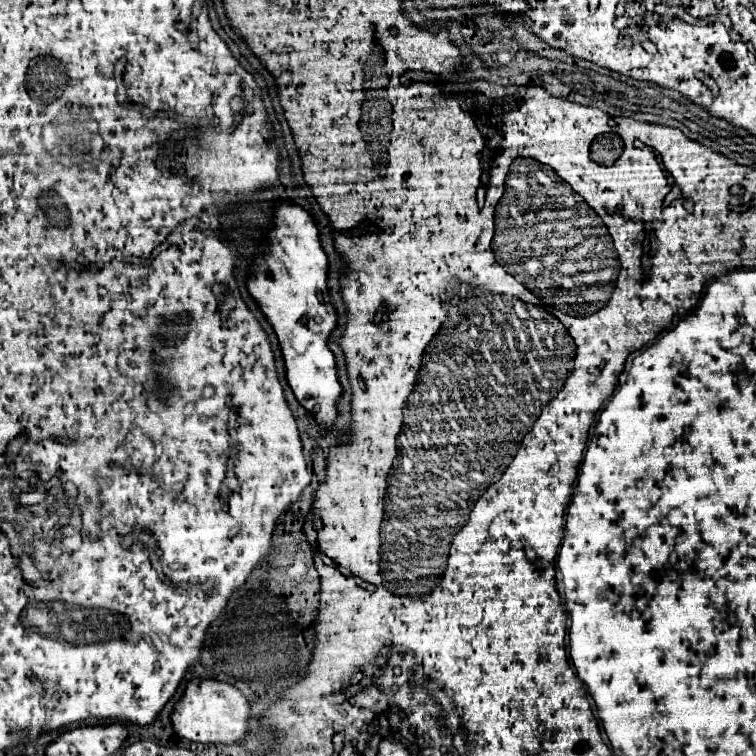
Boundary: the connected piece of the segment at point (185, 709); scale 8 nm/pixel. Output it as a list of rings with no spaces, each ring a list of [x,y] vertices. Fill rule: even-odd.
[[[192,678],[170,716],[180,738],[202,744],[234,744],[244,738],[248,726],[248,702],[240,690],[212,678]]]

